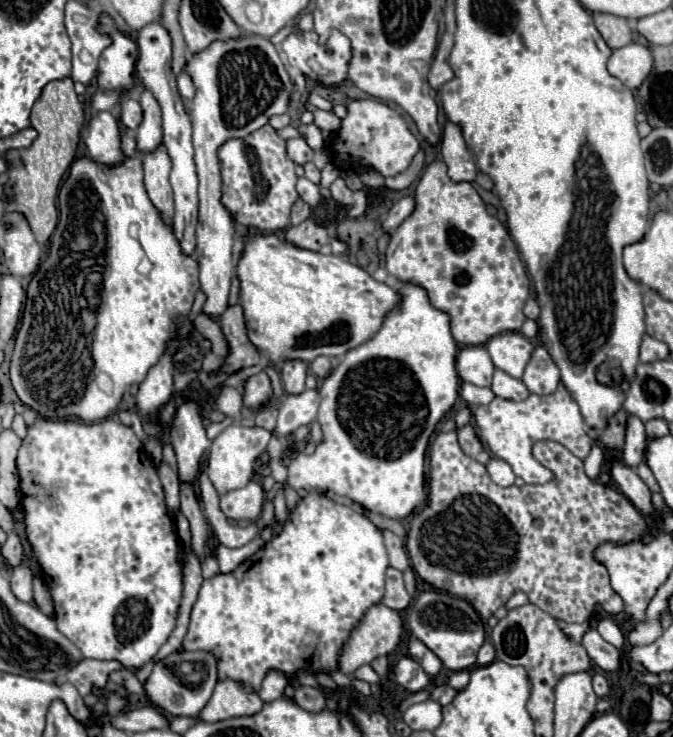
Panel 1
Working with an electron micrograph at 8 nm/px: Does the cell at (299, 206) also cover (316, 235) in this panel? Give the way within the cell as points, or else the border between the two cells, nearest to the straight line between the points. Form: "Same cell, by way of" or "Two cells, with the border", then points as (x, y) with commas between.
Two cells, with the border (291, 226), (299, 225), (301, 224), (301, 222), (304, 222), (305, 220), (308, 220), (310, 217), (312, 217)

